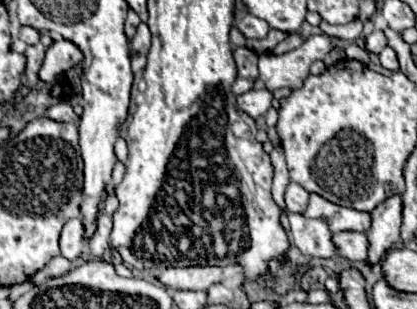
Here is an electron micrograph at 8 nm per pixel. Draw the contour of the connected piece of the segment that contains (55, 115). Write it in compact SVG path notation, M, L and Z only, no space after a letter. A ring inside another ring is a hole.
M57 103L45 111L45 117L53 121L77 121L77 115L73 113L73 107L67 103Z

